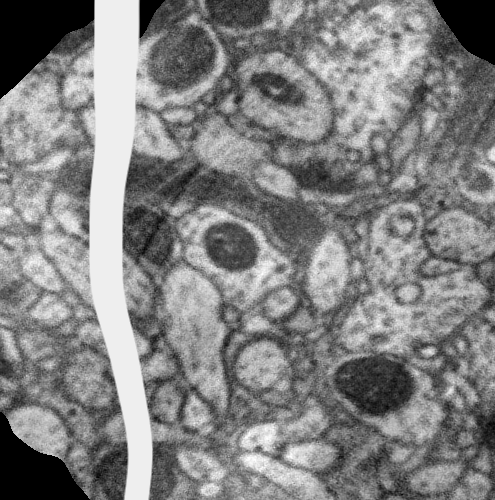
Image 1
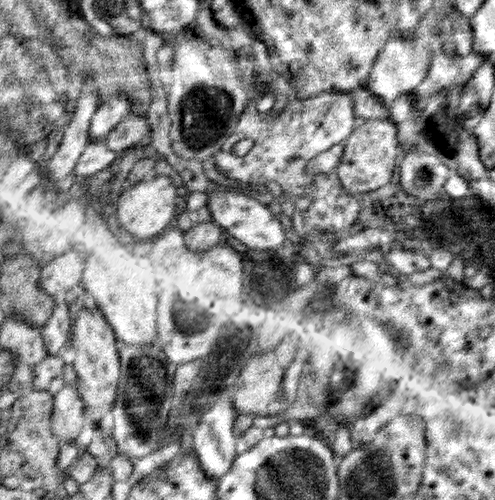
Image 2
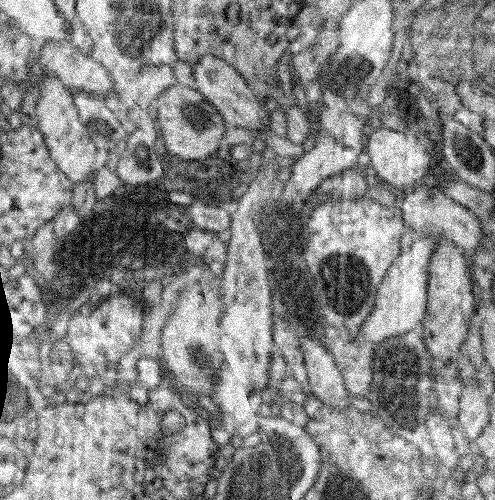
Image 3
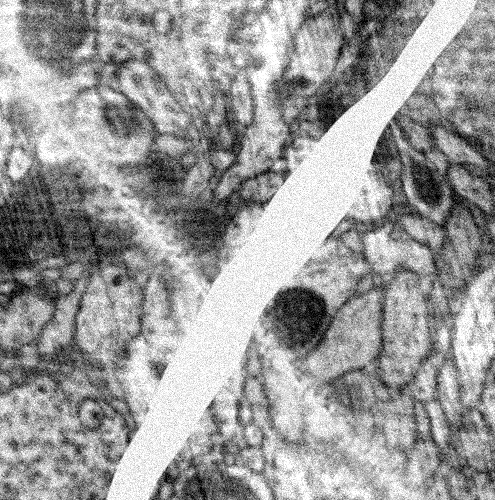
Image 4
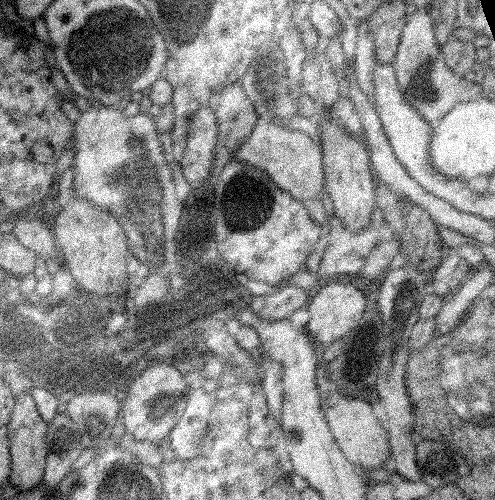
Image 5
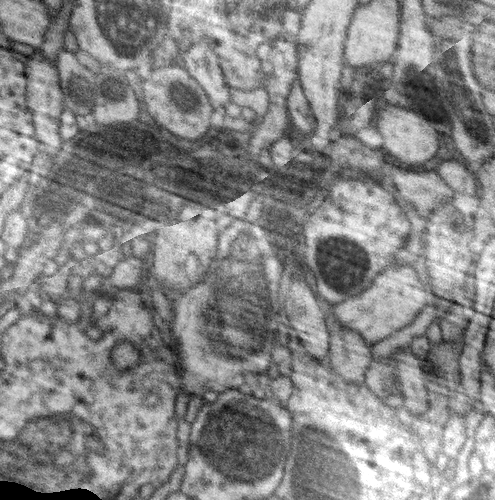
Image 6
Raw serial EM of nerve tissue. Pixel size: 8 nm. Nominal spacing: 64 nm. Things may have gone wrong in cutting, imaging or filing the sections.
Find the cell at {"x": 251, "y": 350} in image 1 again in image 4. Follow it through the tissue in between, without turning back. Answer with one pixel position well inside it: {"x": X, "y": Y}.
{"x": 368, "y": 197}

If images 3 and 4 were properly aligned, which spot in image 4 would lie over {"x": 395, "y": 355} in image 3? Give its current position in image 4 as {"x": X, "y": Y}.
{"x": 343, "y": 388}

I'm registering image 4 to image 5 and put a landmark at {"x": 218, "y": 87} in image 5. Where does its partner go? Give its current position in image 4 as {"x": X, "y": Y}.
{"x": 308, "y": 444}

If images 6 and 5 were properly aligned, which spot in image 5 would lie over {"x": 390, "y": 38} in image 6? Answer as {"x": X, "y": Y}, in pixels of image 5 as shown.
{"x": 377, "y": 426}

